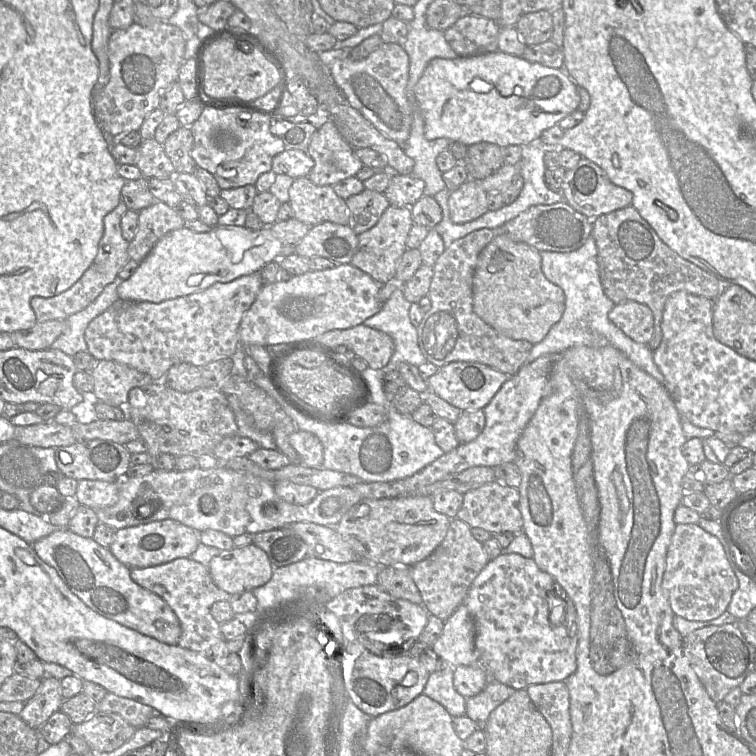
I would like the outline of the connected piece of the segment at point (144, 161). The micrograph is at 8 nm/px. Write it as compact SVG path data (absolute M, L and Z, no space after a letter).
M154 138L143 140L137 147L135 165L140 169L144 178L174 177L175 168L167 156L163 145Z

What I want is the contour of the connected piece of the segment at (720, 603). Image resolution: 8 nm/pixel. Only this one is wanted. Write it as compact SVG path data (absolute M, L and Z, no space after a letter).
M676 524L667 550L662 587L675 615L687 620L708 621L727 611L738 579L720 540L698 524Z

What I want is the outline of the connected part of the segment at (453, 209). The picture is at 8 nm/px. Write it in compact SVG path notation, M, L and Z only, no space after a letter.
M469 178L459 188L449 193L448 206L452 222L456 224L470 222L489 211L487 193L479 181Z

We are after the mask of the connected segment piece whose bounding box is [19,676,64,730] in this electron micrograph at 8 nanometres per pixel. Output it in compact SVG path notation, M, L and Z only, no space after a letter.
M45 676L40 688L26 701L19 716L32 729L38 730L52 714L60 710L63 700L61 681L52 676Z

